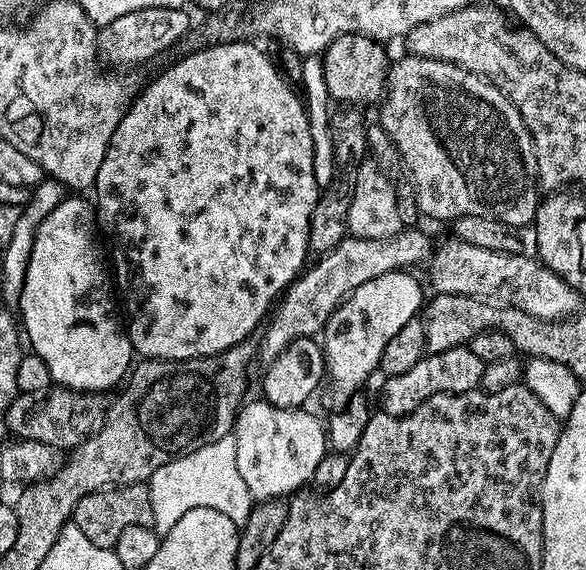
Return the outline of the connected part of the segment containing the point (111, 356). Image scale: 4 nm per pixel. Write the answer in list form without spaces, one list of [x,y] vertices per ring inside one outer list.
[[[66,195],[63,196],[60,203],[56,203],[56,207],[52,207],[52,211],[48,211],[48,215],[44,215],[44,219],[40,223],[40,227],[34,236],[34,246],[32,247],[32,255],[26,264],[26,274],[24,275],[24,287],[21,291],[21,299],[18,304],[20,313],[20,325],[24,330],[25,340],[28,342],[29,348],[40,359],[44,359],[44,363],[48,366],[51,382],[55,386],[64,389],[74,389],[77,393],[101,393],[105,394],[106,389],[110,389],[113,385],[121,386],[127,380],[128,374],[132,368],[132,362],[135,360],[136,354],[132,343],[130,342],[130,334],[118,322],[118,313],[114,310],[114,297],[110,294],[110,285],[112,289],[112,273],[108,268],[108,257],[104,252],[103,242],[100,240],[99,230],[96,228],[96,209],[93,204],[90,205],[85,201],[82,195]]]

